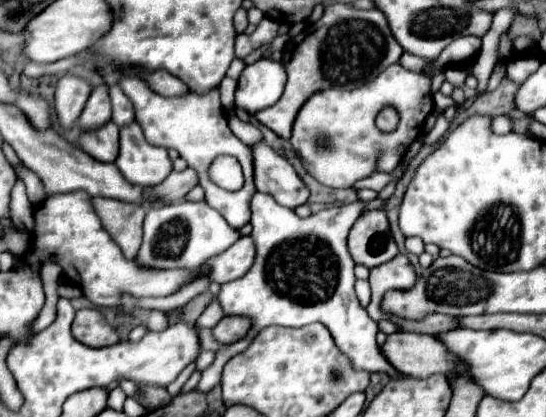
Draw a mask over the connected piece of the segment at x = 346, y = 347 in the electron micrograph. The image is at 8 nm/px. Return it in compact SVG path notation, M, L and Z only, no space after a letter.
M255 193L251 199L251 225L257 247L257 257L253 267L239 281L221 285L219 303L225 315L245 315L253 319L253 327L245 339L239 339L237 345L227 345L225 351L217 351L215 363L207 367L197 385L199 391L209 393L221 379L223 365L237 353L245 351L249 343L259 335L261 329L269 325L281 327L301 327L309 323L323 323L337 347L353 359L355 367L365 371L383 371L391 379L397 379L401 373L387 361L381 353L375 335L377 323L369 319L367 311L361 307L355 295L355 275L353 259L347 251L347 233L359 215L365 211L365 201L355 201L341 207L323 209L307 219L295 215L293 209L279 205L267 193Z

